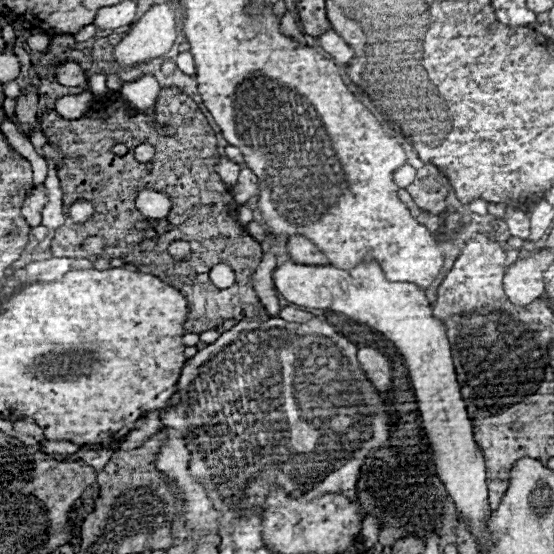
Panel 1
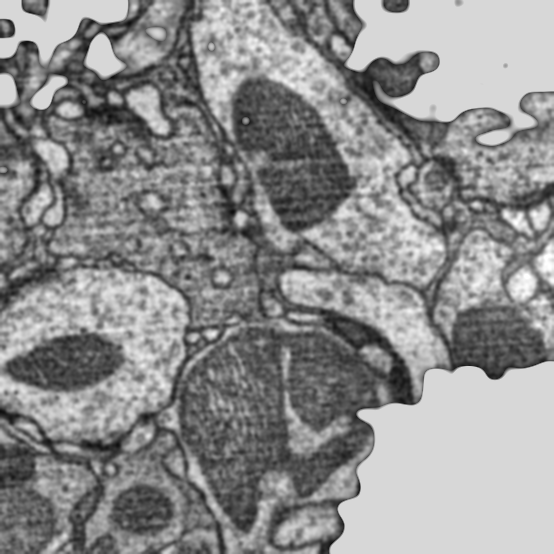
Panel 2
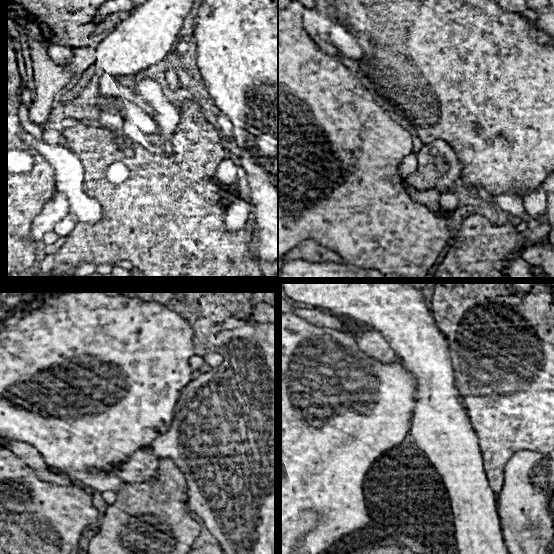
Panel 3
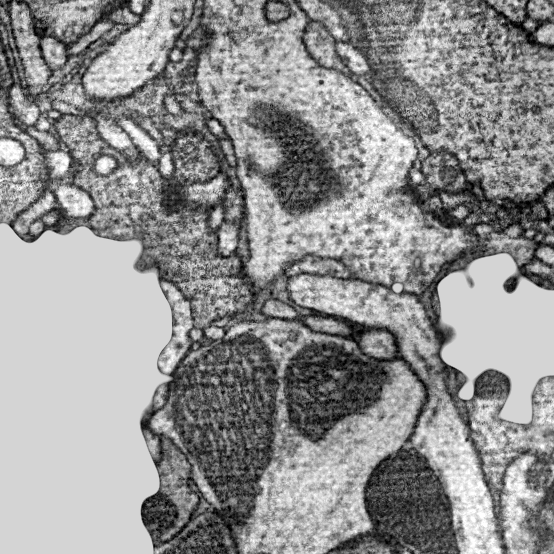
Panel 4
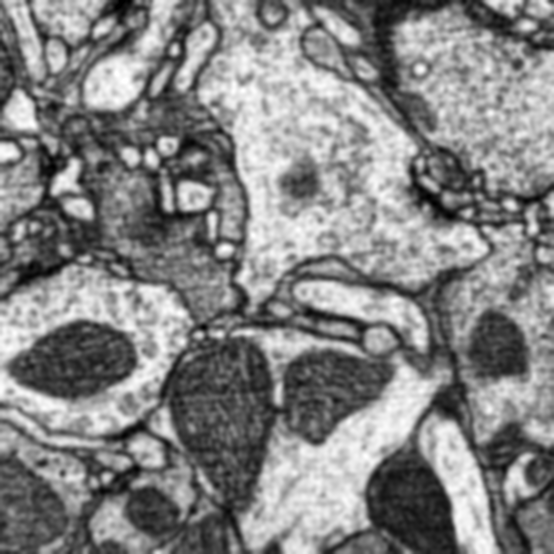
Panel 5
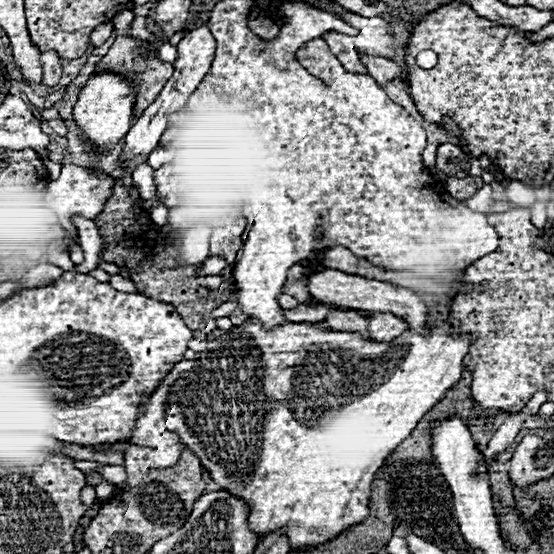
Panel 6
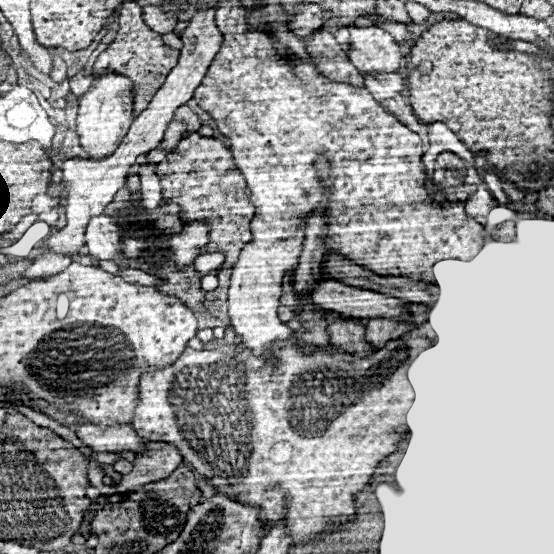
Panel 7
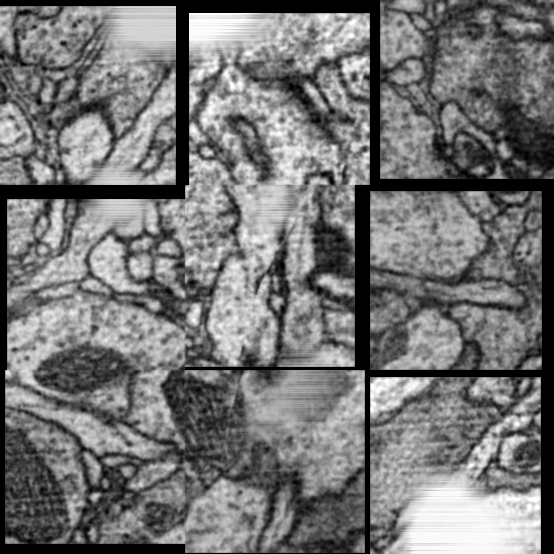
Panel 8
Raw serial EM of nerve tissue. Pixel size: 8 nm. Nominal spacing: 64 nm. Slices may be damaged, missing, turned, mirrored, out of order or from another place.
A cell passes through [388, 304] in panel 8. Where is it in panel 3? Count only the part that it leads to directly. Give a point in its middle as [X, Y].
[372, 343]

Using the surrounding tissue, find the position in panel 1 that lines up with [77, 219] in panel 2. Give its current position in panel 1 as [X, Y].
[77, 219]

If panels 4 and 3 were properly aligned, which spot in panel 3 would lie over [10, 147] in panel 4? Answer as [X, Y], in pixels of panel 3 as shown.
[22, 156]

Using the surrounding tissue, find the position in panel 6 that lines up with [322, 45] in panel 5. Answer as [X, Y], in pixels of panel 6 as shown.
[317, 54]

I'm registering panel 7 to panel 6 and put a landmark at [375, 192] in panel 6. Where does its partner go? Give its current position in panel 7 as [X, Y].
[370, 201]

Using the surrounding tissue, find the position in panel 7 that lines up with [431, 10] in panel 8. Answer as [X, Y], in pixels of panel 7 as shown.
[415, 27]

